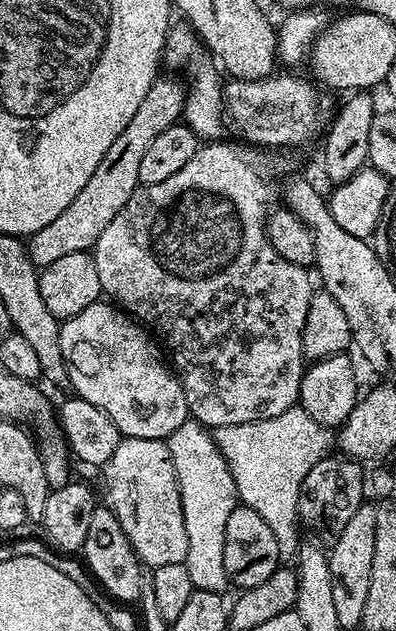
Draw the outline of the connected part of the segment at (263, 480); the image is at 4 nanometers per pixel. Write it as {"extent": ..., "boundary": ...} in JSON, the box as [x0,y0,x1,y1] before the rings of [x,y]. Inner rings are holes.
{"extent":[213,405,332,560],"boundary":[[[296,405],[273,419],[221,427],[214,430],[213,436],[233,475],[240,502],[256,511],[272,528],[280,560],[294,560],[301,544],[297,529],[301,483],[328,454],[332,432]]]}

